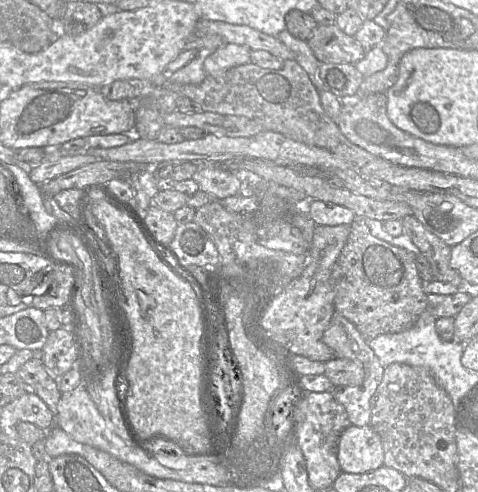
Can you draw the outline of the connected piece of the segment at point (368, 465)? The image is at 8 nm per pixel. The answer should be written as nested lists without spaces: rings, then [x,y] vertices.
[[[351,424],[341,434],[337,458],[342,472],[362,474],[384,465],[384,450],[379,434],[371,425]]]

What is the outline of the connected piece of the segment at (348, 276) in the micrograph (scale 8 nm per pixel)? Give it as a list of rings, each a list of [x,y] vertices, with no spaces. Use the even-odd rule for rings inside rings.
[[[356,217],[350,225],[347,241],[332,268],[334,307],[335,311],[350,321],[367,341],[381,334],[409,329],[427,309],[427,294],[417,272],[415,257],[413,252],[373,236],[362,217]]]

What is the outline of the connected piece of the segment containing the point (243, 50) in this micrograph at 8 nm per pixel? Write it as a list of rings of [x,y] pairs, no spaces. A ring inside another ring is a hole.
[[[225,43],[204,61],[206,76],[218,75],[235,66],[251,63],[251,49],[233,43]]]

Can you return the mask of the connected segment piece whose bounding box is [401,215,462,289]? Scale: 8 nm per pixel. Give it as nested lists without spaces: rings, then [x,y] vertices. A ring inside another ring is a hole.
[[[413,215],[401,220],[403,234],[407,235],[428,259],[434,279],[450,283],[456,289],[462,287],[462,278],[450,266],[451,247],[427,230]]]

